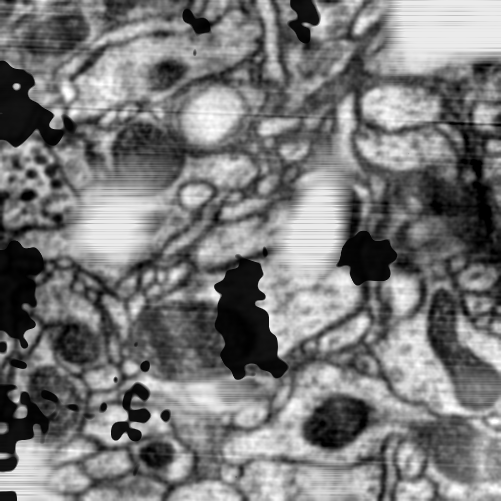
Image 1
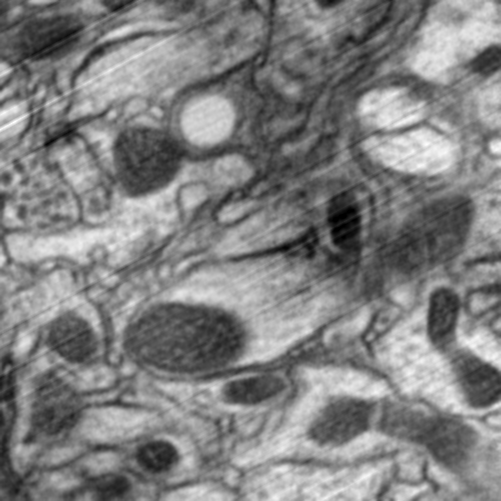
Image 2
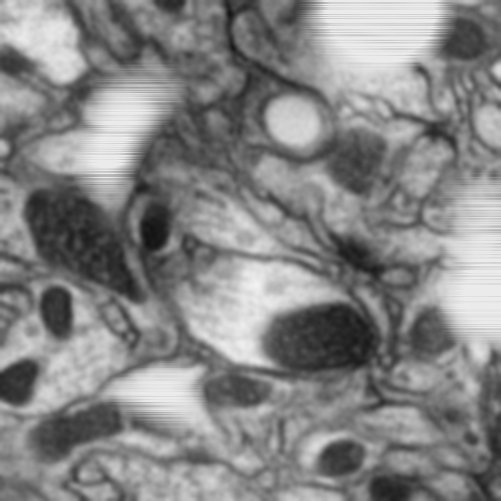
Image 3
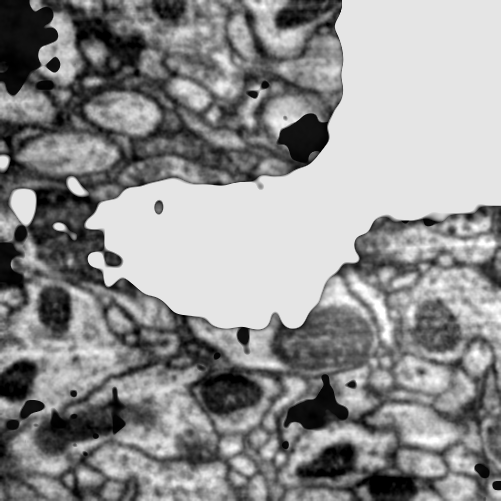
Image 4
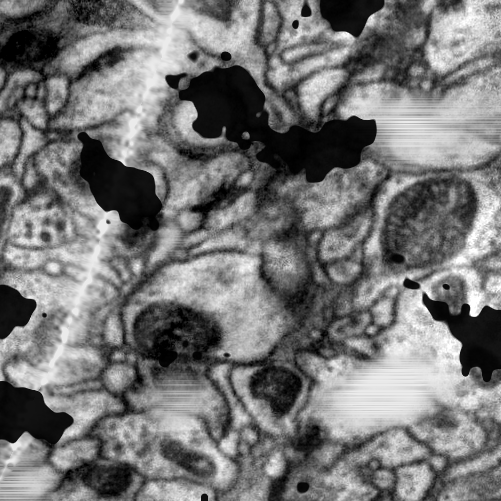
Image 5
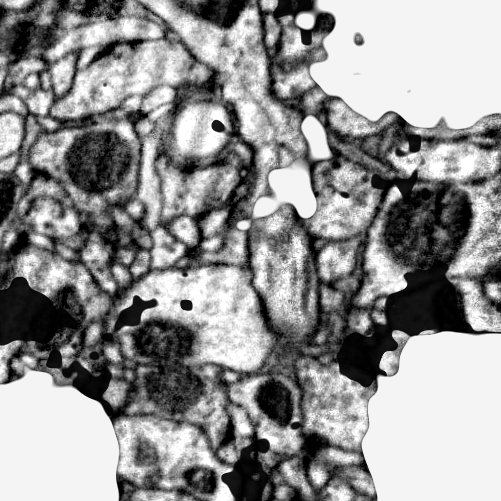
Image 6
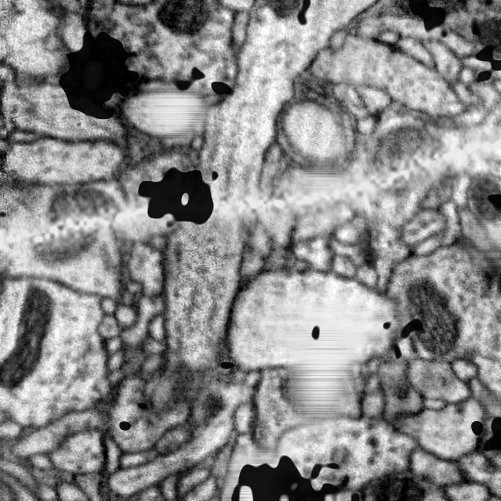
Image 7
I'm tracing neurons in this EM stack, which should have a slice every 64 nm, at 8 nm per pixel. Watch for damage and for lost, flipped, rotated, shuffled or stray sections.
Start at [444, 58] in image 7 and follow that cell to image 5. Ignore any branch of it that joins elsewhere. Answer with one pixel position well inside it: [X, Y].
[58, 88]

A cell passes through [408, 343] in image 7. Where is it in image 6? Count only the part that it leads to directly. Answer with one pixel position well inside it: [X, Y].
[93, 333]

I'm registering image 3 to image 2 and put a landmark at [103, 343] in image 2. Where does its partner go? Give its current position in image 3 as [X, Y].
[397, 343]

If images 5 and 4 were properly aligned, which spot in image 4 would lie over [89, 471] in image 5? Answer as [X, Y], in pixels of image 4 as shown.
[414, 481]

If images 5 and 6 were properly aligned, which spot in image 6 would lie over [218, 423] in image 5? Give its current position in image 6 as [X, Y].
[215, 433]

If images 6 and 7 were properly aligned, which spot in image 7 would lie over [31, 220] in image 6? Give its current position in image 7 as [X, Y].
[456, 222]

